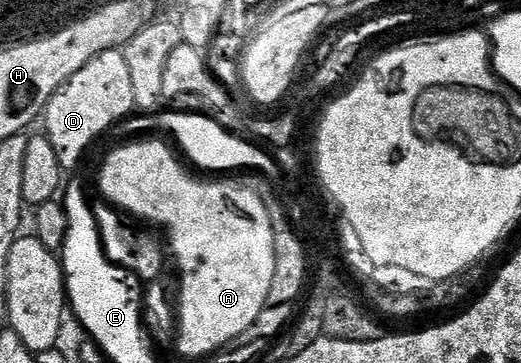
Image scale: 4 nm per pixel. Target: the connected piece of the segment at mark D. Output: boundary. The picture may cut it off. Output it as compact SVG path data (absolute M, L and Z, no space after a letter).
M110 48L89 60L76 74L72 74L70 81L46 103L44 134L49 138L60 166L63 170L70 170L81 162L86 147L101 132L108 131L117 120L124 119L129 112L134 111L132 82L124 54L119 49Z

